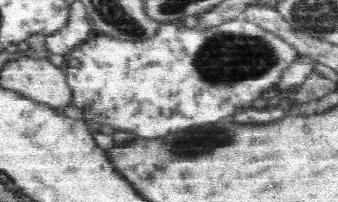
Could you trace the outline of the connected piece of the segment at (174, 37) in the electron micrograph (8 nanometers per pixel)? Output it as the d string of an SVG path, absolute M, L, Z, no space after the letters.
M236 18L218 26L206 27L198 29L196 27L188 28L175 23L160 23L155 34L148 38L140 38L136 41L119 39L110 35L96 36L88 39L85 43L80 44L70 52L70 62L67 62L66 80L70 89L72 89L72 103L76 108L80 108L84 112L84 116L93 124L108 124L116 131L131 131L142 136L142 138L158 138L166 136L170 133L176 133L180 129L188 129L192 127L211 125L212 123L226 118L232 118L241 109L250 107L254 99L260 97L264 92L271 88L276 88L277 82L283 75L283 72L298 60L300 56L296 53L296 49L288 44L286 40L276 36L273 32L258 26L256 23L246 21L244 18Z

